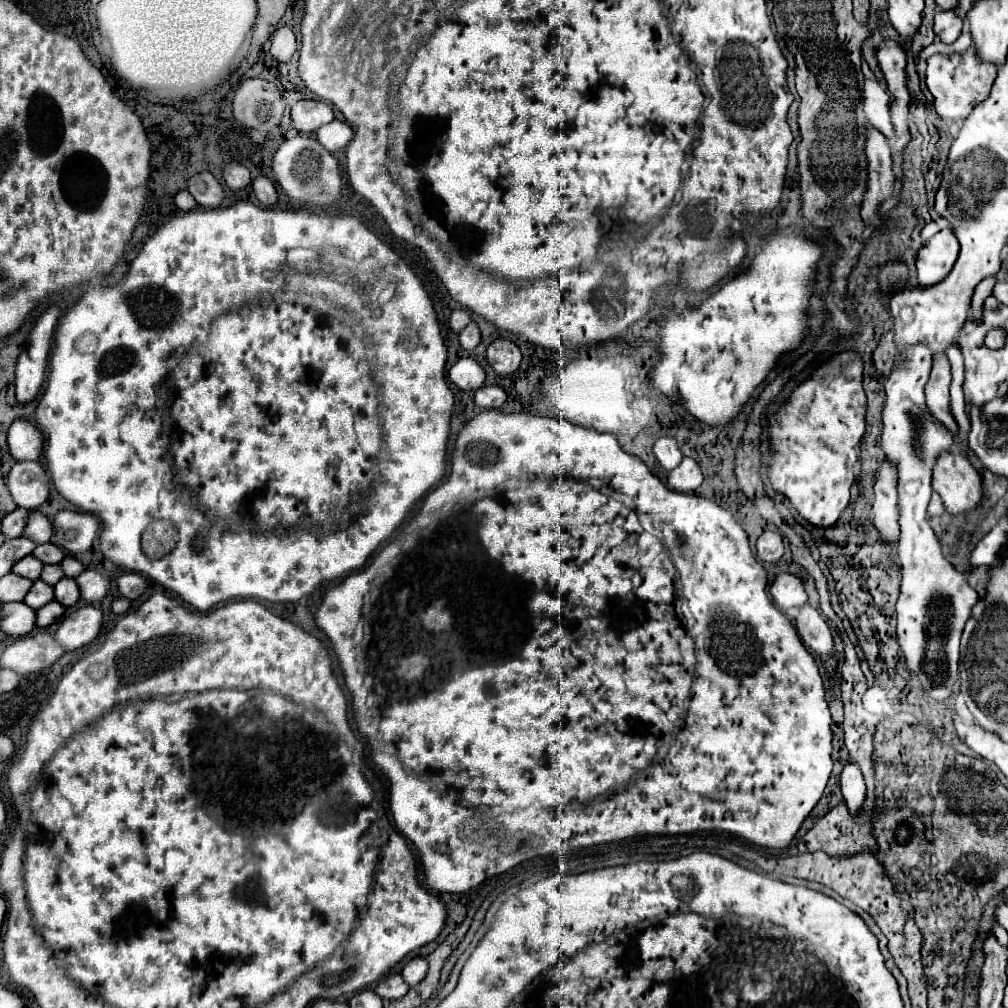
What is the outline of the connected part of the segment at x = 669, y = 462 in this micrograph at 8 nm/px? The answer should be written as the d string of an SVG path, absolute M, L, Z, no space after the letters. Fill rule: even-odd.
M660 437L656 443L654 443L654 455L658 459L658 463L670 471L674 469L680 461L682 461L682 453L678 449L678 443L674 437Z

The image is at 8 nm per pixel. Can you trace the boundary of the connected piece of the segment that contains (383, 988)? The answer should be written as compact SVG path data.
M388 975L386 979L382 979L378 985L376 985L376 989L374 989L374 993L378 995L378 997L382 997L382 999L388 999L388 1001L392 1001L392 999L400 999L400 997L404 997L406 993L408 993L408 983L402 979L402 975Z

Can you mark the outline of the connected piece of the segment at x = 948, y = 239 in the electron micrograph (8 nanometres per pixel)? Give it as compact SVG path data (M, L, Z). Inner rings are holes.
M950 229L938 231L928 241L928 245L924 245L918 251L918 257L916 257L918 285L926 287L926 285L940 283L953 268L959 250L958 239L954 239L954 233Z

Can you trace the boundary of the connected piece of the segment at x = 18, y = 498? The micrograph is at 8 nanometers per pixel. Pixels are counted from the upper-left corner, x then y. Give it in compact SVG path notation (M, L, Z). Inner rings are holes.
M38 461L14 463L8 473L8 491L18 507L38 509L50 493L50 477Z

